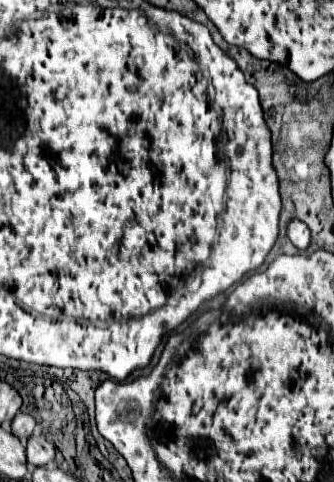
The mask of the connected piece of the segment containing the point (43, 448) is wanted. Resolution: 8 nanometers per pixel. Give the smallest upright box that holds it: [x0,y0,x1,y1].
[26,436,56,466]

